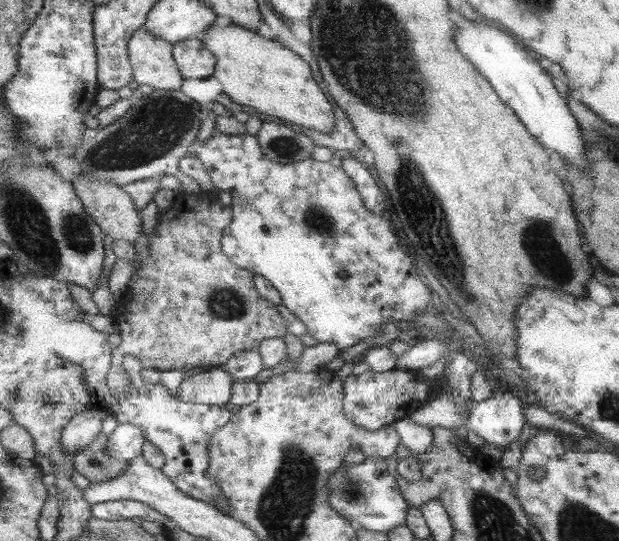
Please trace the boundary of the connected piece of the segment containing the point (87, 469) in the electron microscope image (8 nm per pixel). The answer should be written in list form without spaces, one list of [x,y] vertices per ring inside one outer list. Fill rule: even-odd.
[[[99,433],[89,446],[80,449],[73,456],[75,470],[87,477],[90,483],[101,484],[117,478],[130,467],[130,461],[117,460],[108,455],[108,435]]]

